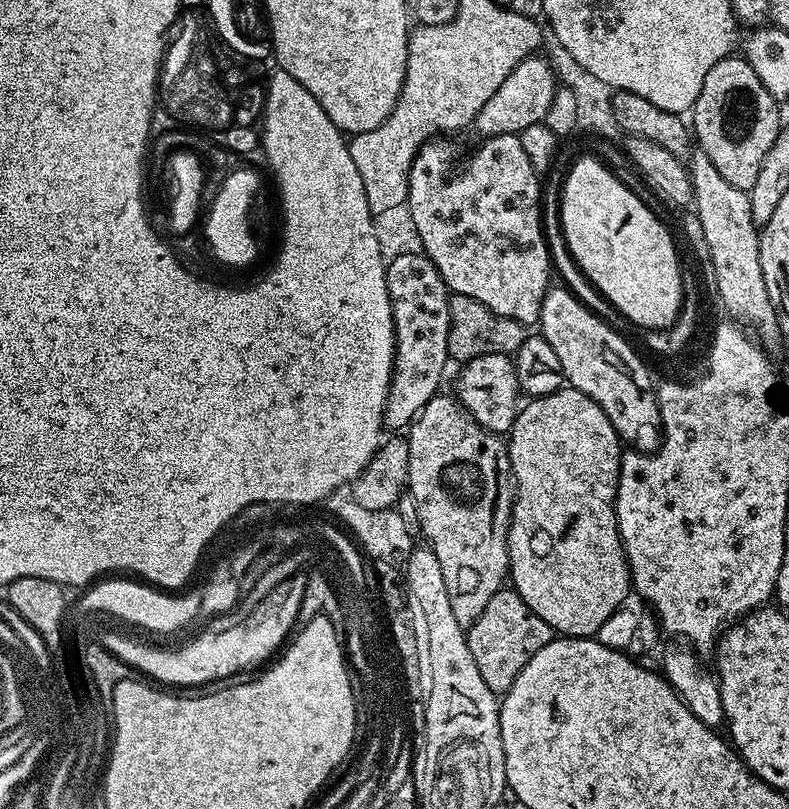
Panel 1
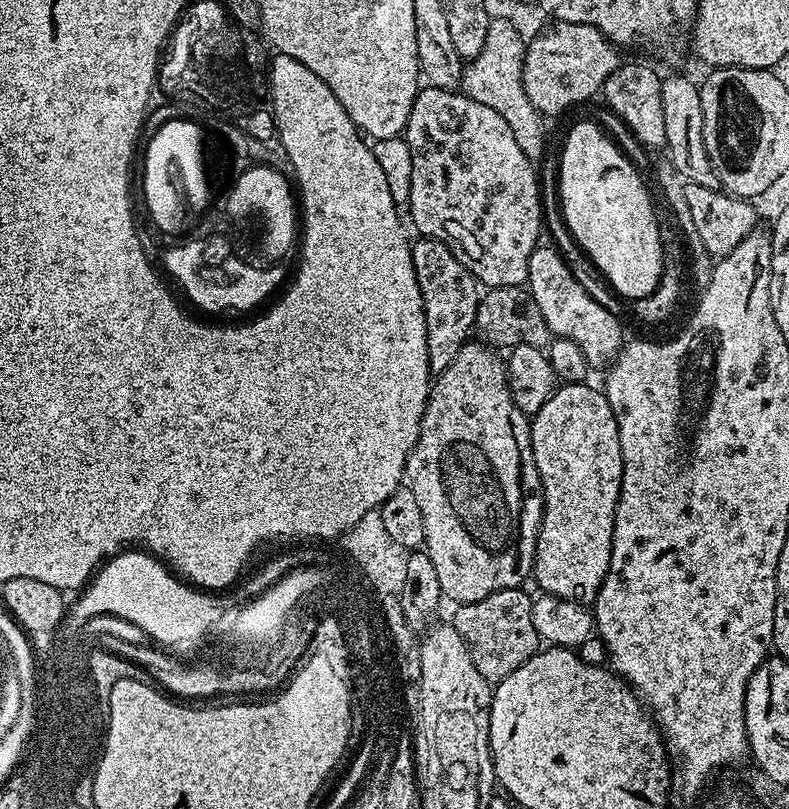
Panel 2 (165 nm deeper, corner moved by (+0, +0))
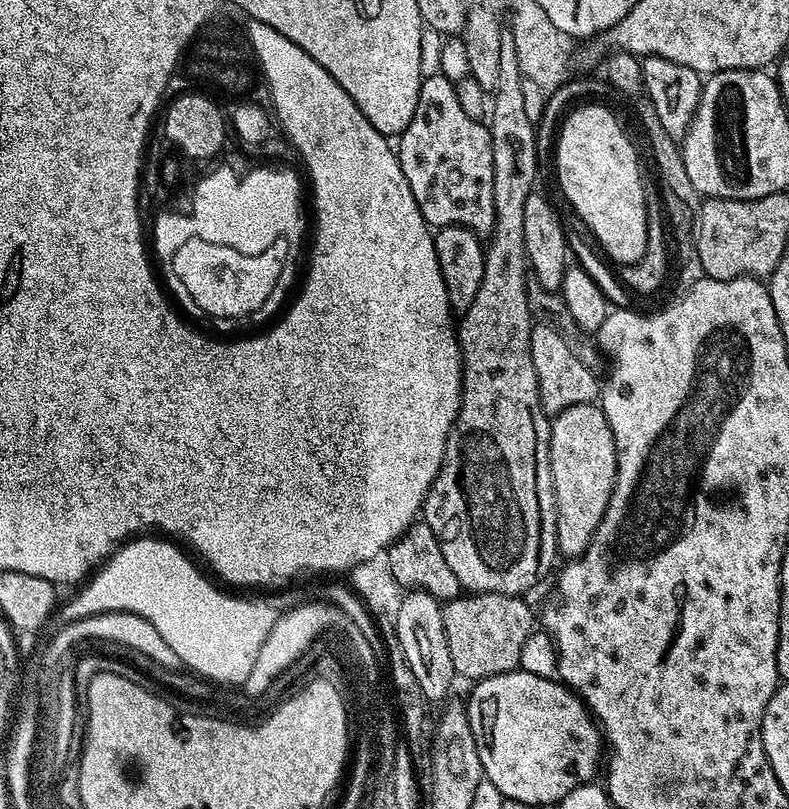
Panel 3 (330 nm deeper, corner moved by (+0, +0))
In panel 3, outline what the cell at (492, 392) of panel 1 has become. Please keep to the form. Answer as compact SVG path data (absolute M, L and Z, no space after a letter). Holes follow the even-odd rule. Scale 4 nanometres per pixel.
M537 323L535 327L533 327L532 333L530 334L530 358L534 358L534 374L538 374L540 401L542 402L545 412L548 413L549 417L553 417L570 406L593 403L598 396L598 380L596 384L595 374L576 357L575 350L563 340L565 337L561 335L551 323L540 323Z

